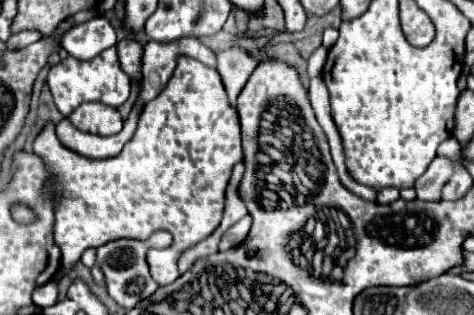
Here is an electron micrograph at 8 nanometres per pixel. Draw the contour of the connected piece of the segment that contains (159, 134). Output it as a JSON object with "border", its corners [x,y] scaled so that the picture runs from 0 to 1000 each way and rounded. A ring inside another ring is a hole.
{"border":[[[390,175],[373,181],[373,213],[352,276],[306,333],[281,441],[264,454],[251,492],[234,505],[192,505],[167,492],[129,460],[116,429],[116,397],[108,384],[99,384],[91,416],[74,435],[70,479],[86,492],[103,543],[120,556],[112,606],[120,606],[124,619],[116,657],[116,759],[133,797],[129,879],[137,879],[158,848],[184,784],[213,784],[230,765],[259,752],[306,765],[319,752],[319,740],[348,727],[365,746],[365,771],[352,790],[310,797],[314,860],[331,905],[365,898],[378,879],[373,822],[386,810],[386,797],[416,778],[454,733],[470,683],[475,594],[483,581],[487,537],[513,505],[504,371],[479,321],[479,295],[470,283],[462,232]]]}

